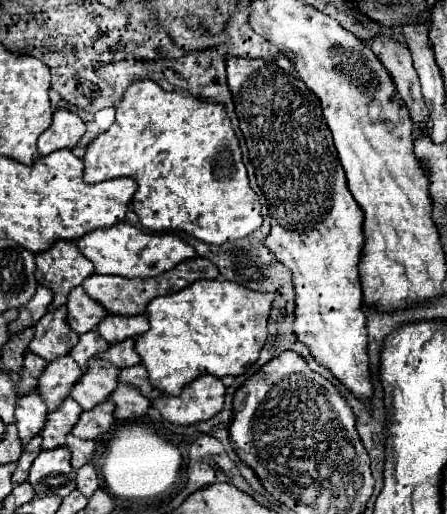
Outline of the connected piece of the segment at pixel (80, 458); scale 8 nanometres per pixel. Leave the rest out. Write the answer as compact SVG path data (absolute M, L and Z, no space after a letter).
M67 436L67 448L71 450L71 466L79 470L83 464L91 462L93 452L95 452L95 442L93 440L81 440L77 436Z

